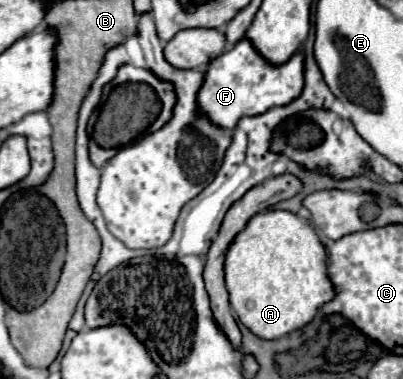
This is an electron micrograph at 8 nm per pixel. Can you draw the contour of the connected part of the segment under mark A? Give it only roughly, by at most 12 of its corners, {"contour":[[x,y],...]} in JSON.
{"contour":[[253,215],[225,255],[231,309],[261,339],[333,297],[319,235]]}

